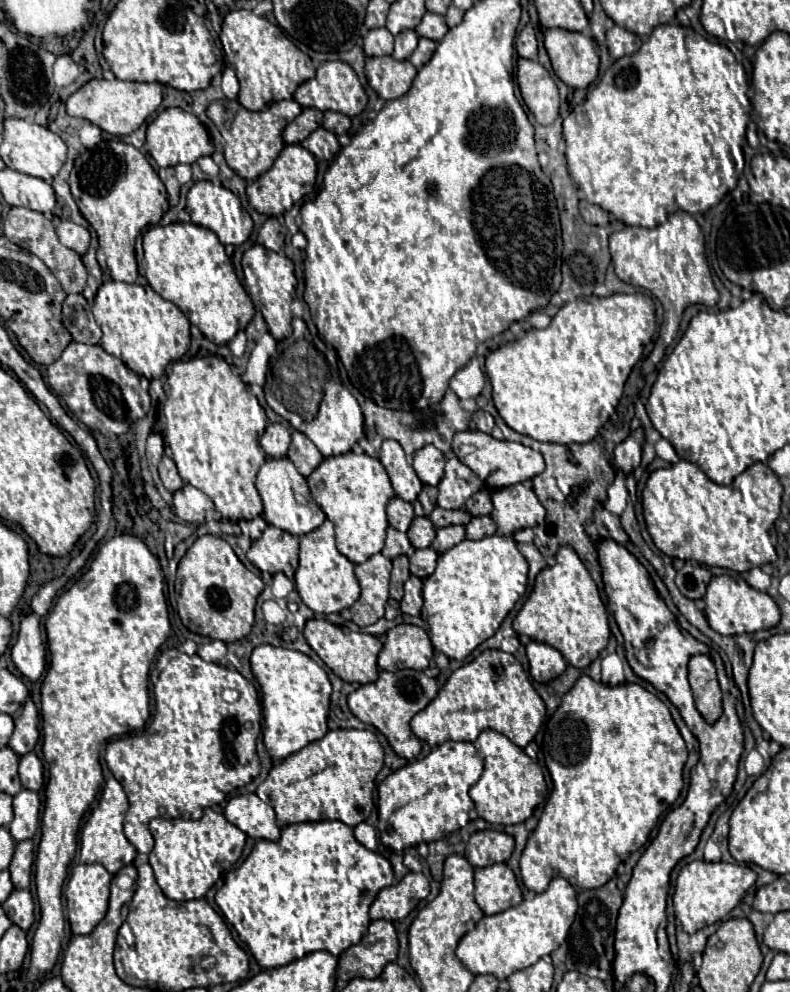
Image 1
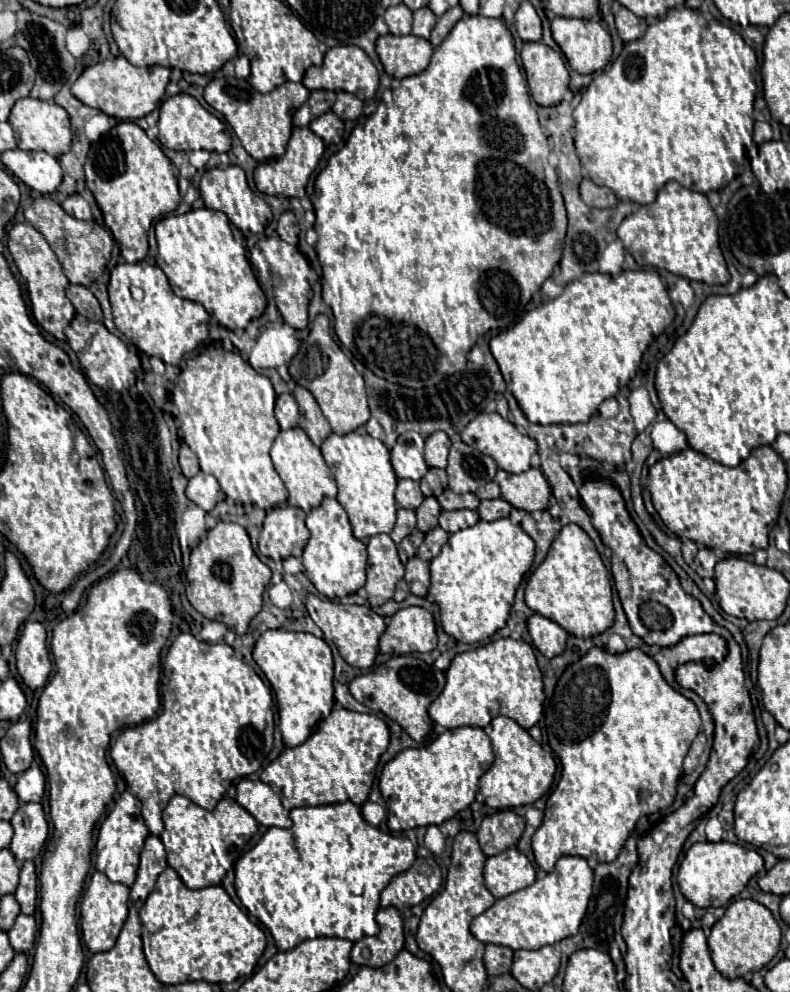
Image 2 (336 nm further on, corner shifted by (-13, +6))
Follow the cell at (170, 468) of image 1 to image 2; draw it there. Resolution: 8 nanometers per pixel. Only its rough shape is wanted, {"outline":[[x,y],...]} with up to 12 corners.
{"outline":[[181,444],[179,464],[187,478],[199,474],[199,460]]}

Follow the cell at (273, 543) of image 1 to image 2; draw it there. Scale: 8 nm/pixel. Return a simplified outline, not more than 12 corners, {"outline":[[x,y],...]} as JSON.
{"outline":[[275,506],[265,516],[259,552],[299,558],[309,530],[305,512]]}

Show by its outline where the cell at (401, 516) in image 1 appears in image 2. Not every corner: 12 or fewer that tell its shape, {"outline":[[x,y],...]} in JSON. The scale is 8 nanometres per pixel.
{"outline":[[397,482],[395,500],[401,508],[415,510],[423,502],[419,482]]}

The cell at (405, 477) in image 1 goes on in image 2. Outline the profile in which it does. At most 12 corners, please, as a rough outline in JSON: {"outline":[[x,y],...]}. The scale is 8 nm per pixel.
{"outline":[[401,434],[391,448],[397,478],[421,480],[429,470],[423,438]]}

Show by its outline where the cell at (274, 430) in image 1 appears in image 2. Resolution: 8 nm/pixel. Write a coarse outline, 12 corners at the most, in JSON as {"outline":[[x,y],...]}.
{"outline":[[279,394],[275,418],[281,430],[295,428],[299,406],[293,394]]}

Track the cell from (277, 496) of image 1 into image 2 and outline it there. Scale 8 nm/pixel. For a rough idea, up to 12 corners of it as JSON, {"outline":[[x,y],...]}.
{"outline":[[303,428],[281,430],[271,460],[289,504],[337,496],[333,472]]}

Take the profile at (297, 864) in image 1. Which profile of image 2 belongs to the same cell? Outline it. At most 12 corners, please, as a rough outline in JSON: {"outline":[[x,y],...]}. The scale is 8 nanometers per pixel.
{"outline":[[353,802],[291,810],[235,864],[281,952],[375,936],[415,862]]}

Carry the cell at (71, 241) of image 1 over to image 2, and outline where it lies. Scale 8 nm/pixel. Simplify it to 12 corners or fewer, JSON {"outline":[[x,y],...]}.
{"outline":[[79,194],[61,206],[77,220],[91,220],[89,202]]}

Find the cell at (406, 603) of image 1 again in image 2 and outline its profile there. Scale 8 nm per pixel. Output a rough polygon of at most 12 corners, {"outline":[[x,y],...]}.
{"outline":[[413,556],[405,580],[415,596],[429,590],[429,562]]}

